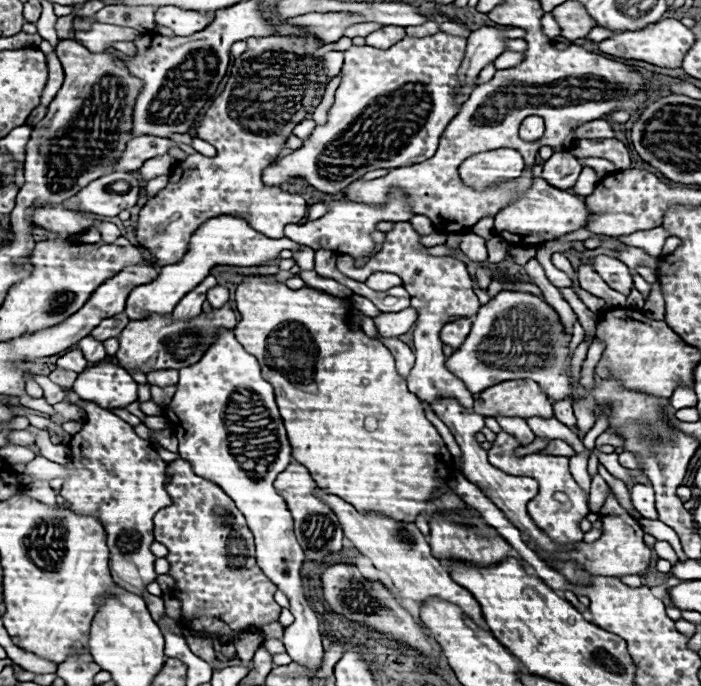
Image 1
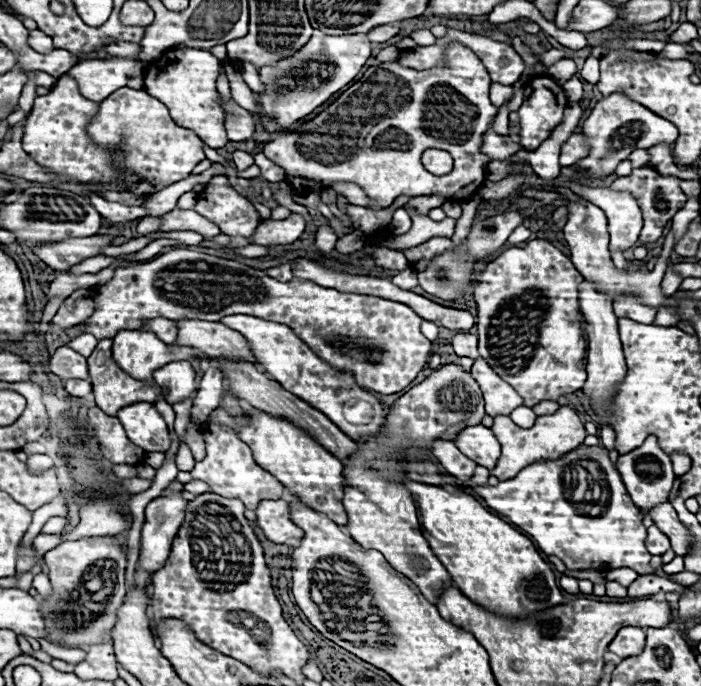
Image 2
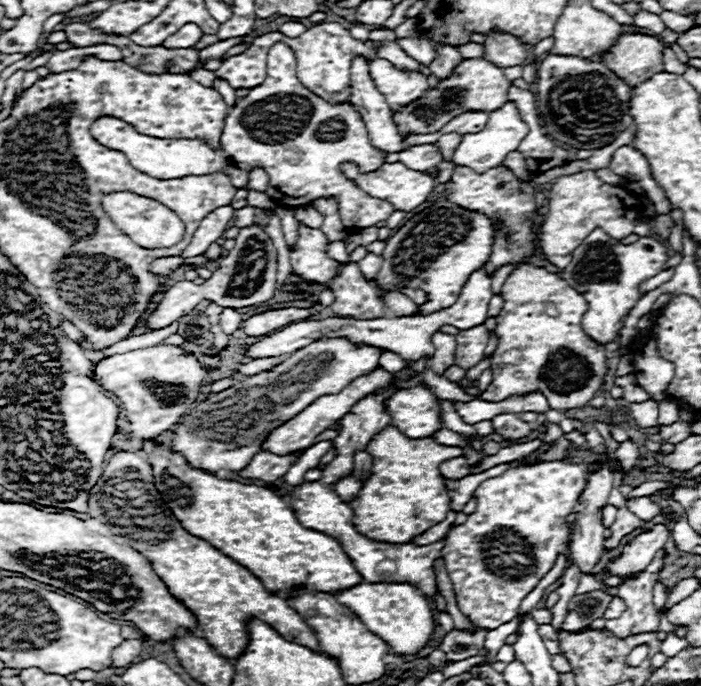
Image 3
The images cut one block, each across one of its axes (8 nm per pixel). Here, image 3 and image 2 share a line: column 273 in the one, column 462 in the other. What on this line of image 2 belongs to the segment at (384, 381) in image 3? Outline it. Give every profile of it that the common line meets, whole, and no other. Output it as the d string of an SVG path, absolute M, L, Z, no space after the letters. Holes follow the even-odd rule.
M478 424L462 430L462 436L456 438L456 446L476 464L494 470L500 458L500 442L490 428Z

